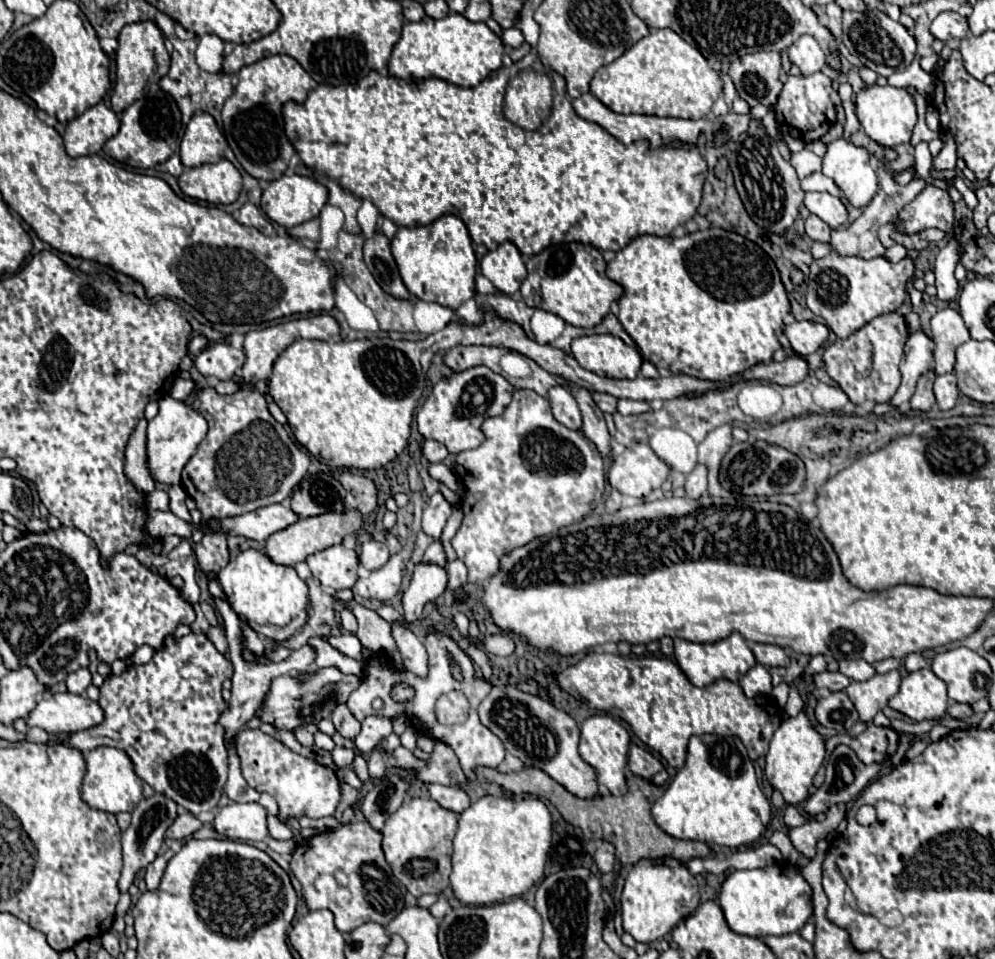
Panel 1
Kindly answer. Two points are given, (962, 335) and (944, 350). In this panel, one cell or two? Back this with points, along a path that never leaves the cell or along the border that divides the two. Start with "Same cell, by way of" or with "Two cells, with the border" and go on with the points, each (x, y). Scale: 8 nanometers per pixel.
Same cell, by way of (949, 338)

